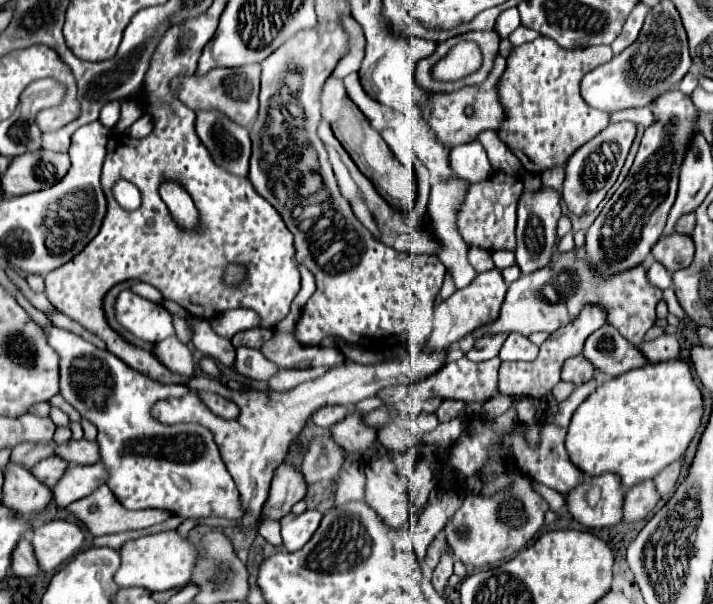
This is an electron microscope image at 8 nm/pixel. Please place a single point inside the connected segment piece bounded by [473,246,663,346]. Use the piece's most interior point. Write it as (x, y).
(546, 299)

